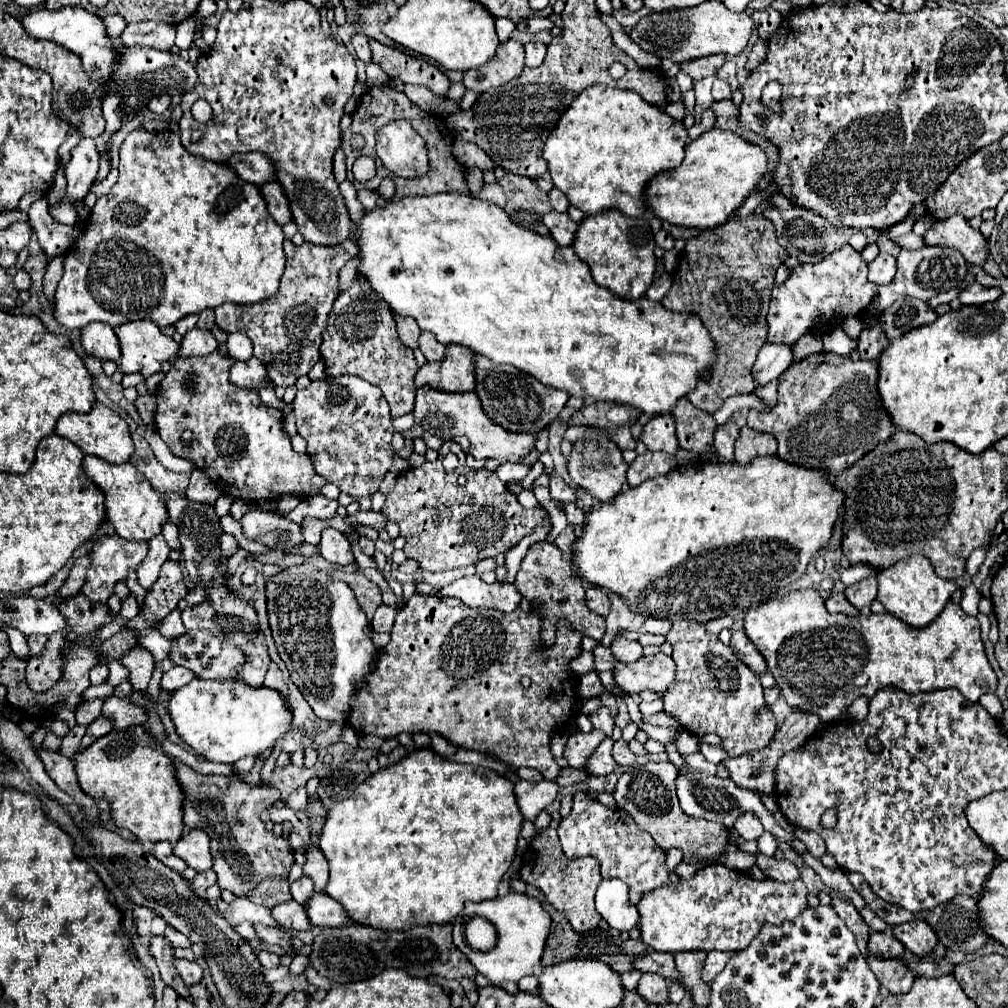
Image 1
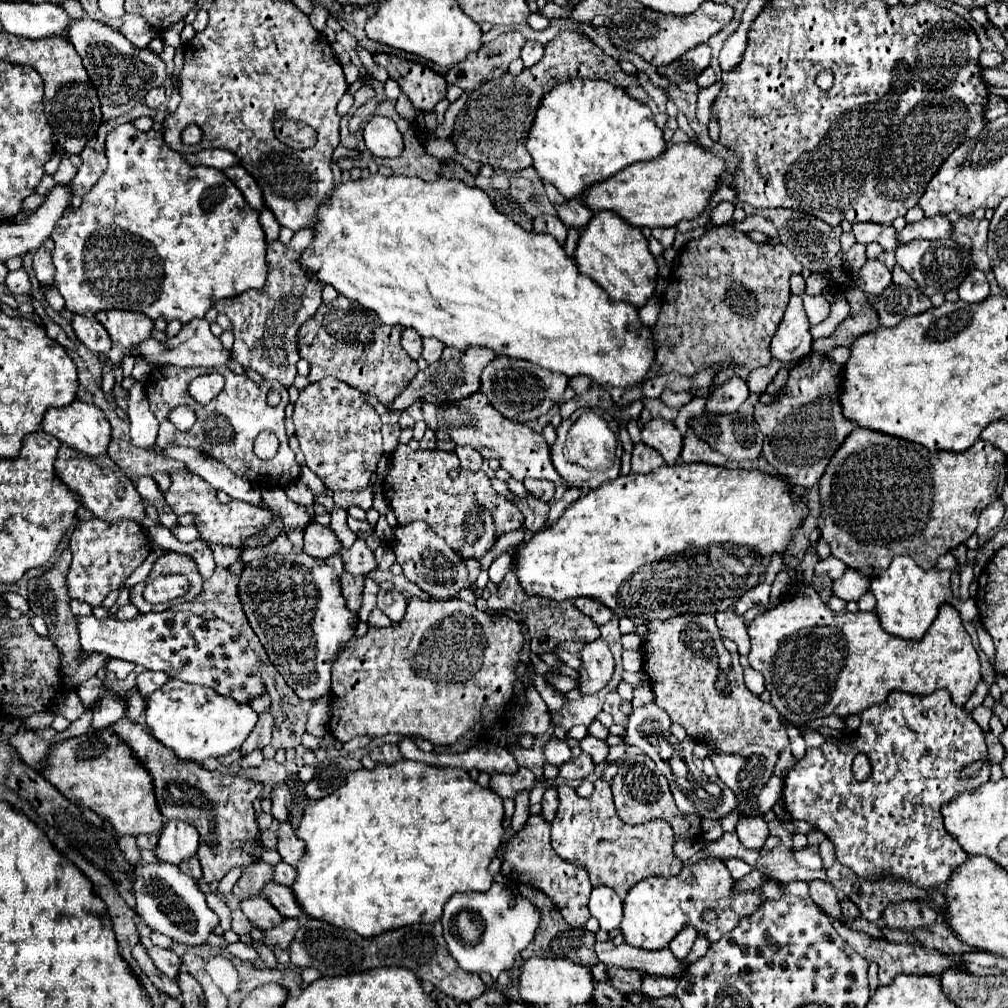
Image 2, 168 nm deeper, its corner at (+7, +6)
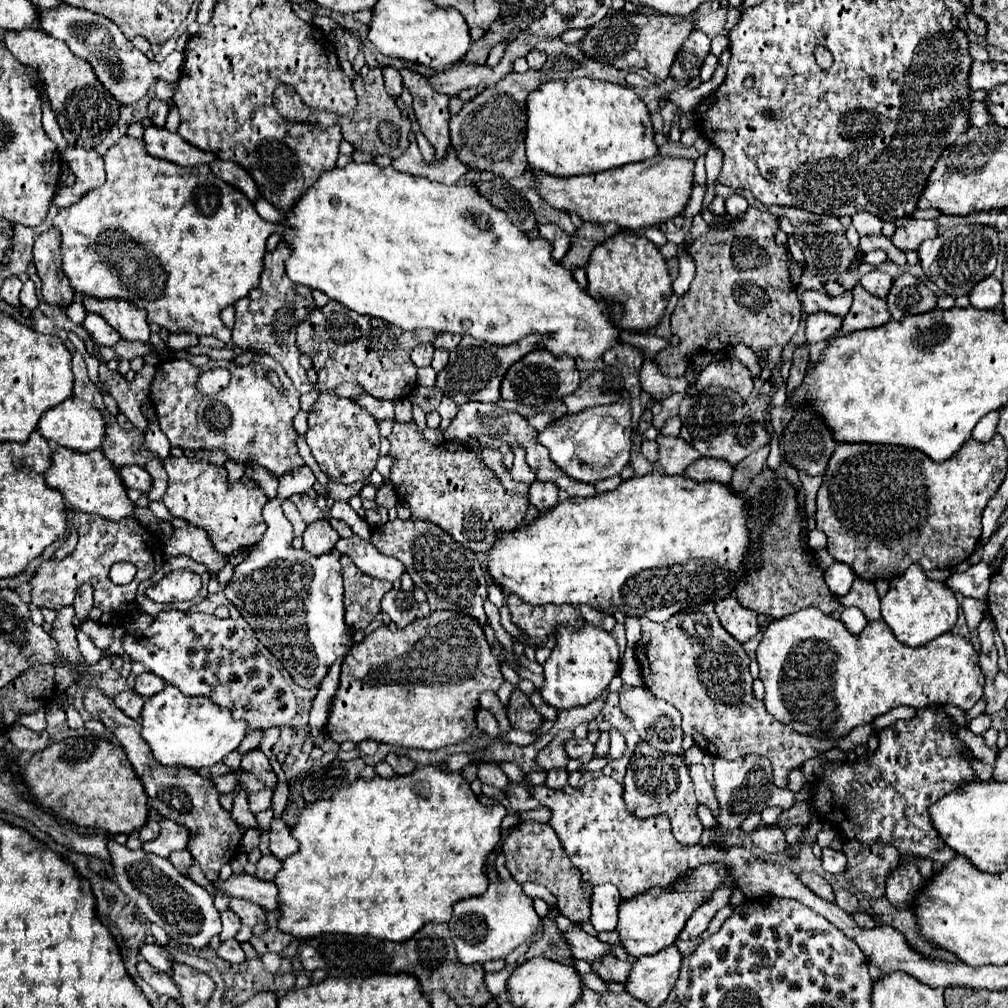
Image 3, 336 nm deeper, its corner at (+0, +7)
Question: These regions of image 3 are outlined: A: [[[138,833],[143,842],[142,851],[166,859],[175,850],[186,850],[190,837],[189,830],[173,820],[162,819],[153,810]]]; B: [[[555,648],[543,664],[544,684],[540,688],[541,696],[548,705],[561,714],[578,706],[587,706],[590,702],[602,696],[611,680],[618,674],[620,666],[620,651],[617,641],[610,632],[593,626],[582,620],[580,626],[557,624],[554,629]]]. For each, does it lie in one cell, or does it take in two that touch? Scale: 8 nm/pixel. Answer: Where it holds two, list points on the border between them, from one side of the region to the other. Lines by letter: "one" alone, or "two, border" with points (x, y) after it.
A: two, border (161, 818), (158, 821), (159, 830), (157, 835), (143, 842)
B: one

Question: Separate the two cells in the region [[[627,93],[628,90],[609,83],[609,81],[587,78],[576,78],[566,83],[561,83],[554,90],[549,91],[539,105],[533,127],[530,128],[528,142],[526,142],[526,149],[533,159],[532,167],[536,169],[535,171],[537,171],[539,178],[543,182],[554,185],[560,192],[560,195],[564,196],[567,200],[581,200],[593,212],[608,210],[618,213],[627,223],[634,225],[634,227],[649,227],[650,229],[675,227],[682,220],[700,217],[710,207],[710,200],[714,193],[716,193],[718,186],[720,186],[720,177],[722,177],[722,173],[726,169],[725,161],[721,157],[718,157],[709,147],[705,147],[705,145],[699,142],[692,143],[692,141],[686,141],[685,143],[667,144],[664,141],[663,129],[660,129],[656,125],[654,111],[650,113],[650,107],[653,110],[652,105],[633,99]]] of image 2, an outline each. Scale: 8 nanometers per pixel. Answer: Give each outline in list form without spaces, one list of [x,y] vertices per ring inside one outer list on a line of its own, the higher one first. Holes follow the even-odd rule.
[[[576,78],[557,85],[539,105],[526,149],[533,159],[533,168],[543,182],[554,185],[567,200],[578,199],[601,181],[606,181],[633,163],[655,159],[667,149],[663,129],[657,127],[652,105],[629,96],[628,90],[603,79]]]
[[[671,143],[662,155],[633,163],[610,179],[590,187],[581,201],[593,212],[613,211],[634,227],[675,227],[685,219],[696,219],[710,207],[710,200],[726,169],[724,160],[702,143]]]

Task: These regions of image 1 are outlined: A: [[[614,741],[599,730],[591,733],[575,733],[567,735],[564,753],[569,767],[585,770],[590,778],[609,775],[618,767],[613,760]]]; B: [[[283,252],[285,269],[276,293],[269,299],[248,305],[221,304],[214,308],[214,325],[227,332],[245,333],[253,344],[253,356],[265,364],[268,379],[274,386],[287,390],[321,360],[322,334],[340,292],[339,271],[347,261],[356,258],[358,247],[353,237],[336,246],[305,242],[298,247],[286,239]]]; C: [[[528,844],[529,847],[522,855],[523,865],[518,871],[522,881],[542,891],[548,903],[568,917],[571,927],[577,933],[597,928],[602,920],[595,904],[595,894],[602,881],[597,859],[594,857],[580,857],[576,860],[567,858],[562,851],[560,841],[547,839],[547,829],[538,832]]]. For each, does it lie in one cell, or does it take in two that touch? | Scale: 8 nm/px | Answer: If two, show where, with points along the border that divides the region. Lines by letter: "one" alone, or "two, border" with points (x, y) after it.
A: two, border (605, 736), (590, 753), (582, 767), (583, 769)
B: one
C: one

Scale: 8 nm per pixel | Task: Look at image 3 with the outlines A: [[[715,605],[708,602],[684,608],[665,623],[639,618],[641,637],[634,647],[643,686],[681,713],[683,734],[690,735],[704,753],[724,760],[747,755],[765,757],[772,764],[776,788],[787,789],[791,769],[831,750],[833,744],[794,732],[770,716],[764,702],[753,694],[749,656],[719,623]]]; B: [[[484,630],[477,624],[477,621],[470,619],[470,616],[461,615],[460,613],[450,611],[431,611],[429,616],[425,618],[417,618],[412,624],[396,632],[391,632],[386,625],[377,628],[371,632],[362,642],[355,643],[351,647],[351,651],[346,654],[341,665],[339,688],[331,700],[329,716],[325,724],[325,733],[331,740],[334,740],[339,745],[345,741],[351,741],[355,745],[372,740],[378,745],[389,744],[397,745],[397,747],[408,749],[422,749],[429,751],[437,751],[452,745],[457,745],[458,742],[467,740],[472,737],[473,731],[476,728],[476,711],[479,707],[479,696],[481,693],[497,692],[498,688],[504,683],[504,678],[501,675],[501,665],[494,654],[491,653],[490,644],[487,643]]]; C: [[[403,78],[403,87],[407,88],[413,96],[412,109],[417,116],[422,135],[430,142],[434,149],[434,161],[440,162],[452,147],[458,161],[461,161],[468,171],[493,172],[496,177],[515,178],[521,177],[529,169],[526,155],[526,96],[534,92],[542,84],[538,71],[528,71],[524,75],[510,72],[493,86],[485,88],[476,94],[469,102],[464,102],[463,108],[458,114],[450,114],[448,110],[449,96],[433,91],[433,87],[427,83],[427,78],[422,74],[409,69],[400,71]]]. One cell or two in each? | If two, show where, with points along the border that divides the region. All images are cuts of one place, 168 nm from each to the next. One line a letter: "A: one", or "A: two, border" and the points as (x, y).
A: one
B: one
C: two, border (451, 114), (447, 126), (450, 146)

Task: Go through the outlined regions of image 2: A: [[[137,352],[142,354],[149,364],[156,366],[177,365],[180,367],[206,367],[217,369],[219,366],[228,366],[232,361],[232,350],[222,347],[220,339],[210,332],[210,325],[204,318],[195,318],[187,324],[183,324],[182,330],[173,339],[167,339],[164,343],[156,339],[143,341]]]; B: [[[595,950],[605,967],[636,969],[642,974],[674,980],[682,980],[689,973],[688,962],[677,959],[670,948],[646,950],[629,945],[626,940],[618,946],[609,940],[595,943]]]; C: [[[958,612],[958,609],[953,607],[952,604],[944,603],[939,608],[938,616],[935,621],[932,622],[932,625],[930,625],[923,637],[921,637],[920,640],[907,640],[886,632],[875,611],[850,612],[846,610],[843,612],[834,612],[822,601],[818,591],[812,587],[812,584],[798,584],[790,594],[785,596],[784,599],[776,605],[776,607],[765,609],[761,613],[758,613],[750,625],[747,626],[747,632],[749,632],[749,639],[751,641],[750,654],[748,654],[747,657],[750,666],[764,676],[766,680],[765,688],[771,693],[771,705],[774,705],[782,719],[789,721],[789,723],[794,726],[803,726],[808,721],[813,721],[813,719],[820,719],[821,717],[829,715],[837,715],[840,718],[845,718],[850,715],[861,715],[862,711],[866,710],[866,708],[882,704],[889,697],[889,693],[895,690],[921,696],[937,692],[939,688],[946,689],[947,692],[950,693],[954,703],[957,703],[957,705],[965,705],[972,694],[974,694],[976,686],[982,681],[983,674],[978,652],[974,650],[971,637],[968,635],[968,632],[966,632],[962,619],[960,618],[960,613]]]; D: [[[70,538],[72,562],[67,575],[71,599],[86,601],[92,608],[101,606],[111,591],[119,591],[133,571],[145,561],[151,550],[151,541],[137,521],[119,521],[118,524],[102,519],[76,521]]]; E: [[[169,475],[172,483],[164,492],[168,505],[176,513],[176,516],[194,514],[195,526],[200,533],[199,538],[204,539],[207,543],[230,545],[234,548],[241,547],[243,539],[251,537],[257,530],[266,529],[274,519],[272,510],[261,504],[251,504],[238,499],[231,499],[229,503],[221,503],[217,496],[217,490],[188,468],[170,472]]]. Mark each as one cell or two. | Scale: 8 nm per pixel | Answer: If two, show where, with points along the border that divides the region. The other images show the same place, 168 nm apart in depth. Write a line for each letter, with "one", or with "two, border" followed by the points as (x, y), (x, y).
A: one
B: one
C: one
D: one
E: one

